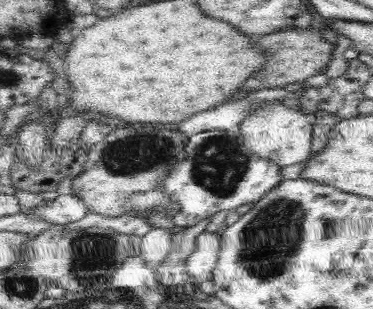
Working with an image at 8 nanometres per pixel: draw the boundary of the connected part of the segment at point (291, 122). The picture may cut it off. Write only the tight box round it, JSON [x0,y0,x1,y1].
[237,103,312,168]

